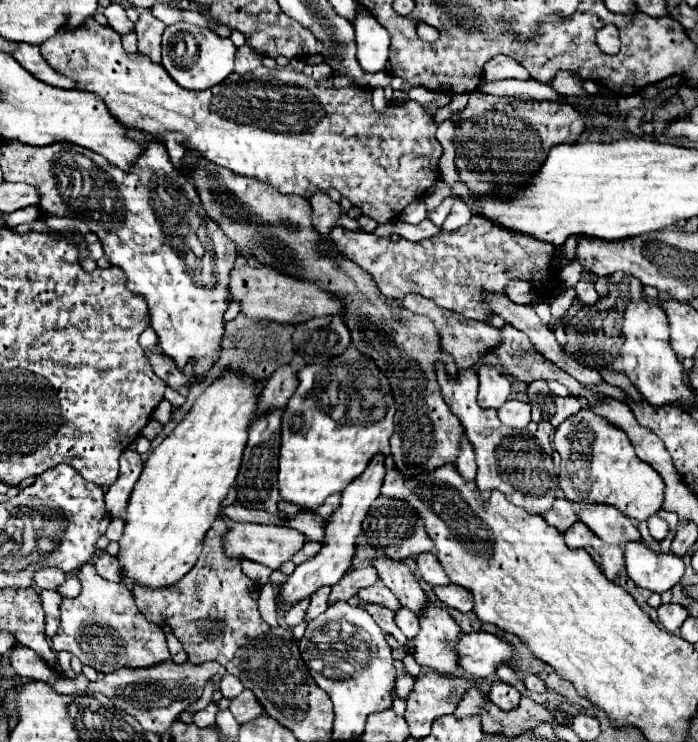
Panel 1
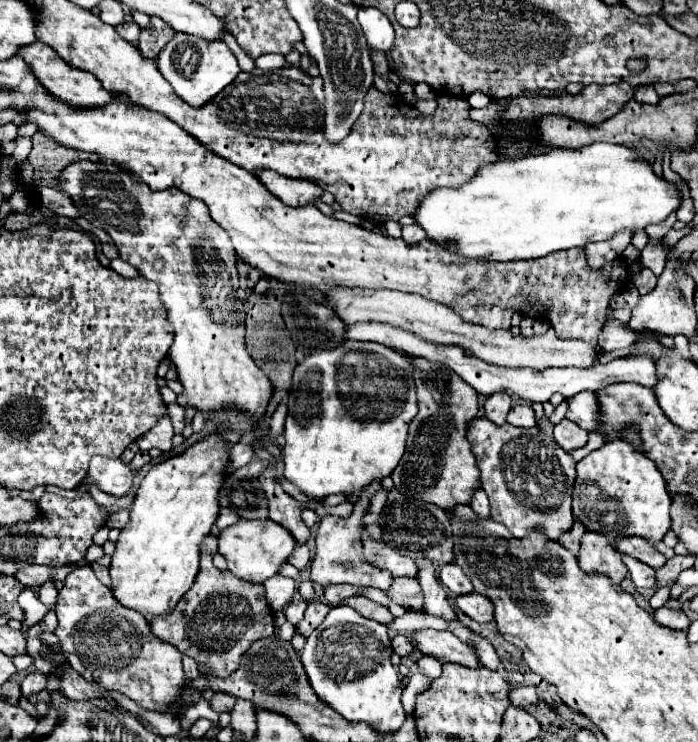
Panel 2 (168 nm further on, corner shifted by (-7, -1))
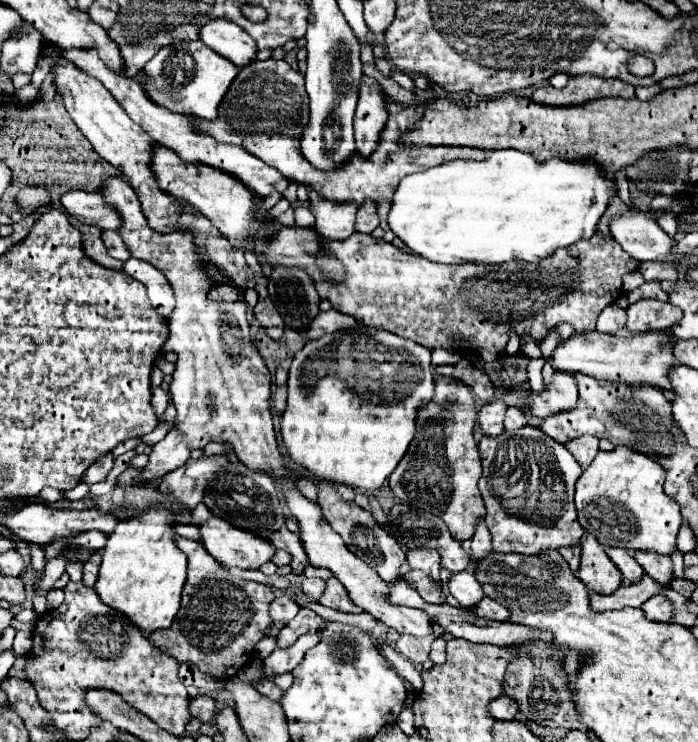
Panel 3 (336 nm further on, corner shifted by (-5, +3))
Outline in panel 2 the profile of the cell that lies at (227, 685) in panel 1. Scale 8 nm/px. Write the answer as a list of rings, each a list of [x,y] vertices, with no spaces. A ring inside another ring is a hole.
[[[216,692],[216,694],[208,700],[208,704],[210,704],[210,708],[212,708],[214,712],[230,712],[232,706],[234,706],[234,702],[236,702],[236,698],[230,696],[230,694],[224,694],[224,692]]]

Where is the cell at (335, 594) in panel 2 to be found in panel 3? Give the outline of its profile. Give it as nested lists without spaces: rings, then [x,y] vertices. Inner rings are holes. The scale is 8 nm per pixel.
[[[306,578],[306,580],[302,582],[302,590],[304,590],[304,594],[306,594],[310,600],[318,600],[318,598],[322,596],[324,586],[326,586],[326,580],[322,580],[322,578]]]

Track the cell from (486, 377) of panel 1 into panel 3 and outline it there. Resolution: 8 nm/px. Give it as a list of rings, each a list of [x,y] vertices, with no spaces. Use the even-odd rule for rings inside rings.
[[[494,400],[482,406],[482,410],[478,412],[478,424],[482,428],[484,434],[488,436],[498,436],[504,432],[504,414],[506,414],[508,406],[504,400]]]

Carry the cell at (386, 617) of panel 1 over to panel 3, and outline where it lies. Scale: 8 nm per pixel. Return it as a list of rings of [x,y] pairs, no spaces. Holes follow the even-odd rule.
[[[330,578],[326,582],[326,590],[324,590],[324,594],[322,594],[322,598],[318,602],[328,606],[328,608],[336,608],[336,610],[348,612],[348,614],[360,614],[362,612],[362,608],[358,608],[350,600],[350,596],[346,594],[346,588],[336,578]]]

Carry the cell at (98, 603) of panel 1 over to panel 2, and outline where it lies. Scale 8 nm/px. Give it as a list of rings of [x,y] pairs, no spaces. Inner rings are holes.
[[[88,564],[74,568],[66,576],[64,588],[58,594],[56,616],[58,628],[54,634],[60,640],[62,652],[76,654],[102,688],[116,690],[140,708],[160,714],[170,714],[172,706],[180,702],[186,682],[182,654],[172,644],[160,642],[140,612],[120,606],[110,588],[100,584]]]

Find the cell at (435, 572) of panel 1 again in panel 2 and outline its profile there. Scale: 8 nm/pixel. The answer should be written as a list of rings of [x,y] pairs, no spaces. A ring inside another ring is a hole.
[[[458,564],[442,566],[440,568],[440,580],[456,596],[464,596],[464,594],[472,594],[474,592],[470,578],[462,572],[462,568]]]

